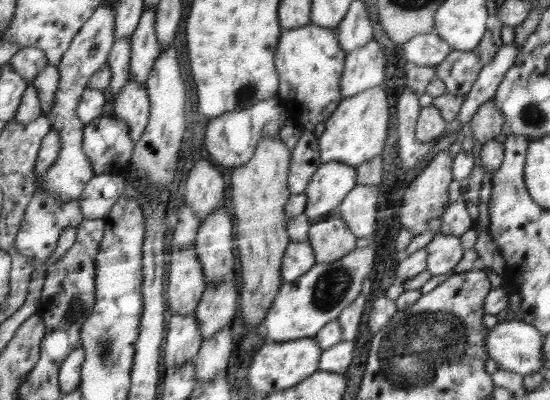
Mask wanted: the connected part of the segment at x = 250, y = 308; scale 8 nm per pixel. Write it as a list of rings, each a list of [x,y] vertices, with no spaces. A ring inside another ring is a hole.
[[[261,138],[257,146],[255,156],[243,166],[236,167],[231,178],[231,200],[233,200],[233,212],[237,218],[237,248],[242,263],[242,286],[240,309],[243,322],[249,328],[261,326],[261,322],[268,316],[273,301],[283,288],[283,262],[288,244],[291,244],[291,236],[288,234],[287,205],[293,195],[288,189],[289,164],[292,164],[291,152],[287,146],[281,144],[281,140]]]

